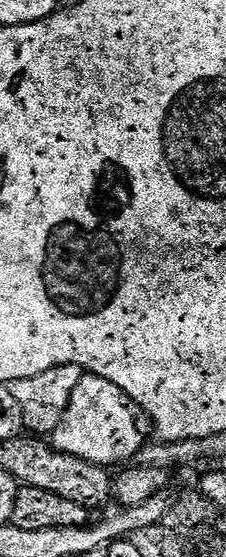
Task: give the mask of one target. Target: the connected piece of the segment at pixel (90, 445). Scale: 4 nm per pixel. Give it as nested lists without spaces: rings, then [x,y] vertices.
[[[85,372],[75,392],[71,392],[71,404],[67,404],[67,412],[63,412],[63,420],[59,420],[59,428],[55,428],[51,435],[51,445],[55,450],[79,456],[97,466],[113,468],[116,462],[136,459],[140,455],[147,444],[144,425],[141,410],[131,396],[123,392],[123,388],[111,384],[111,380],[103,380],[103,376]]]

